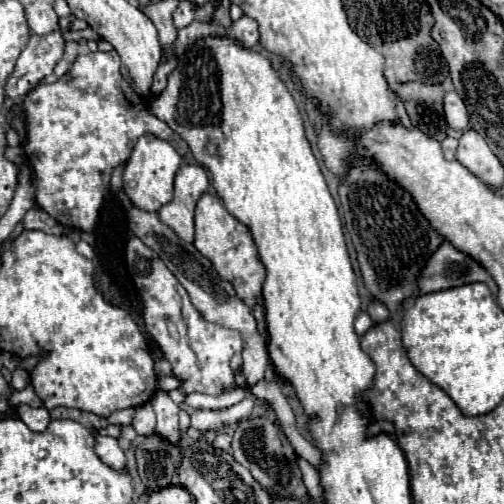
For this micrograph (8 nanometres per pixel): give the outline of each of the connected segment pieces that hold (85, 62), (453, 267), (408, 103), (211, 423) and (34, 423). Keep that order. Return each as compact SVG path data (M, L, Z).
M114 50L78 56L72 64L72 70L64 74L58 82L40 84L38 88L34 88L26 96L24 108L28 130L28 142L24 146L24 152L30 166L34 168L36 204L66 228L78 228L82 232L90 232L94 228L98 210L110 186L112 168L130 158L130 152L142 134L152 134L170 142L182 156L188 152L188 144L176 132L172 132L166 122L148 114L142 98L122 78L120 58Z
M444 242L428 260L426 268L420 272L418 284L420 284L420 294L428 292L438 292L446 288L456 288L462 284L472 284L472 282L484 282L496 296L498 286L488 274L488 270L470 258L468 254L460 252L454 248L450 242Z
M406 82L398 86L398 96L404 100L406 112L412 124L428 134L430 138L442 142L448 134L448 124L442 110L444 90L442 86L428 86L420 82Z
M246 396L242 402L230 406L230 408L224 408L224 410L196 410L190 420L192 420L192 426L200 432L210 432L210 430L222 430L226 426L232 426L232 424L238 424L246 418L252 416L252 408L254 408L254 396Z
M18 406L16 414L22 418L22 422L26 422L26 426L34 432L42 432L46 430L46 426L50 424L50 412L42 406L42 408L32 408L32 406Z

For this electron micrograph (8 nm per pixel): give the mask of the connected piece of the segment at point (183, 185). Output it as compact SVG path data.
M184 164L174 180L174 200L164 204L158 210L158 216L164 224L184 240L194 240L194 208L198 198L208 188L208 176L198 164Z

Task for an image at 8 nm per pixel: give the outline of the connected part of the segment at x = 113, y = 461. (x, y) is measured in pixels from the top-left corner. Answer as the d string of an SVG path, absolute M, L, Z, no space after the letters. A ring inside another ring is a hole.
M96 434L96 444L94 452L100 456L104 464L108 464L114 470L122 470L126 466L126 456L118 446L118 440L106 434Z

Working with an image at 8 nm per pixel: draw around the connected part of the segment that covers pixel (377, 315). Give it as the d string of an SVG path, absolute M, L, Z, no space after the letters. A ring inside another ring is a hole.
M372 302L372 304L368 306L368 314L370 314L372 322L384 322L384 320L388 320L388 316L390 316L388 308L386 308L384 304L378 304L378 302Z

